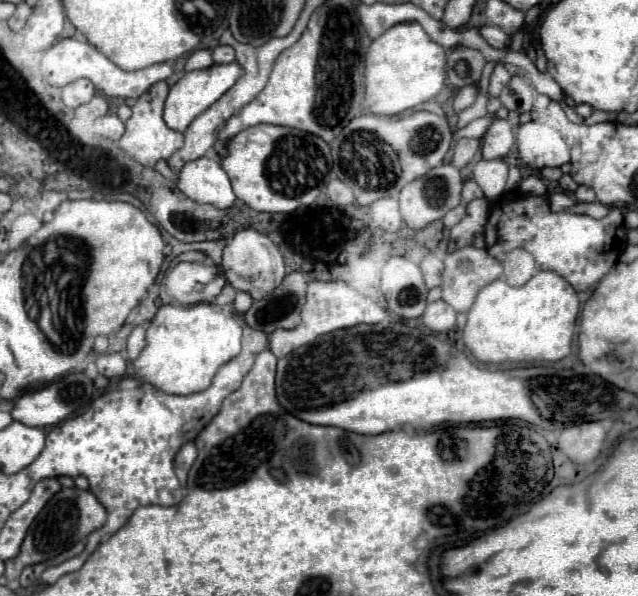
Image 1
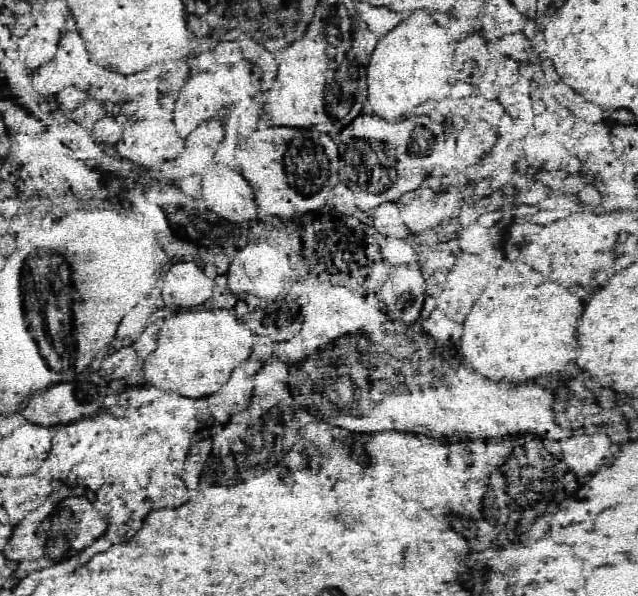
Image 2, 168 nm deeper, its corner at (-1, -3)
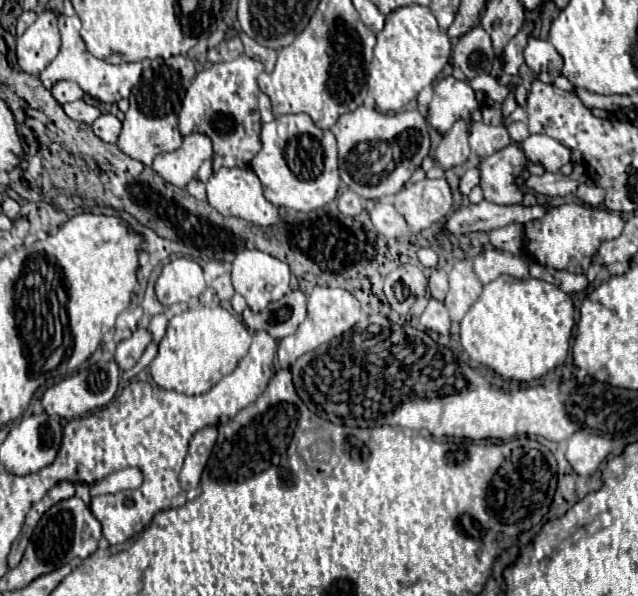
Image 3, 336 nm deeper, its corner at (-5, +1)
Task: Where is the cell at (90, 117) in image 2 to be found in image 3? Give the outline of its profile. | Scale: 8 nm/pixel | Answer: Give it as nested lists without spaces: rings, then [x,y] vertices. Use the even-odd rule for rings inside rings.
[[[83,99],[73,101],[73,103],[65,103],[65,105],[63,105],[63,111],[65,111],[71,119],[81,121],[81,123],[89,123],[89,125],[101,115],[101,111],[99,111],[97,107],[85,103]]]

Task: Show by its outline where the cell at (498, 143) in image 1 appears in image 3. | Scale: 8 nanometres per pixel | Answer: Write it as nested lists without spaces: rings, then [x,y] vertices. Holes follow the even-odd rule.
[[[475,167],[467,169],[463,175],[461,175],[461,181],[459,181],[459,191],[463,195],[467,195],[475,185],[479,185],[479,171]]]

